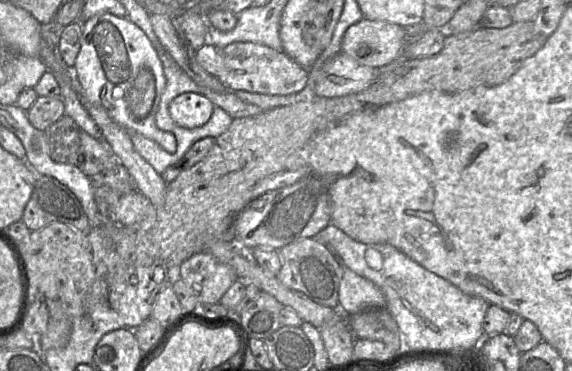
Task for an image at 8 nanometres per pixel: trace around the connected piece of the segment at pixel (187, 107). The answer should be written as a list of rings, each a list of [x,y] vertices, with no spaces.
[[[184,92],[176,96],[169,105],[173,122],[183,128],[197,128],[211,117],[214,104],[205,96],[195,92]]]

